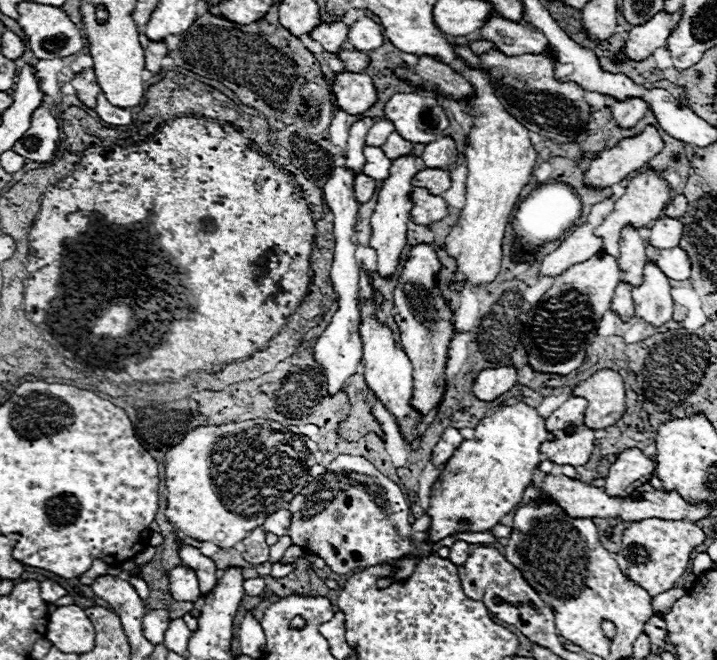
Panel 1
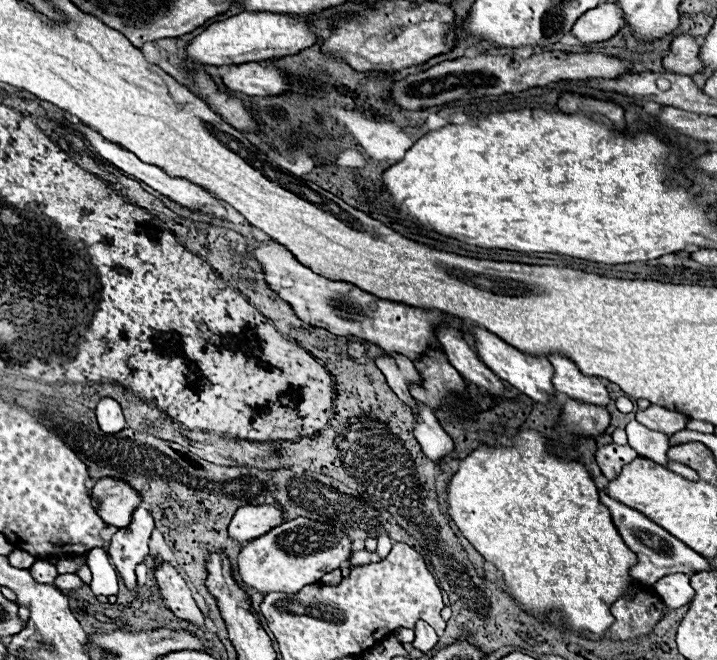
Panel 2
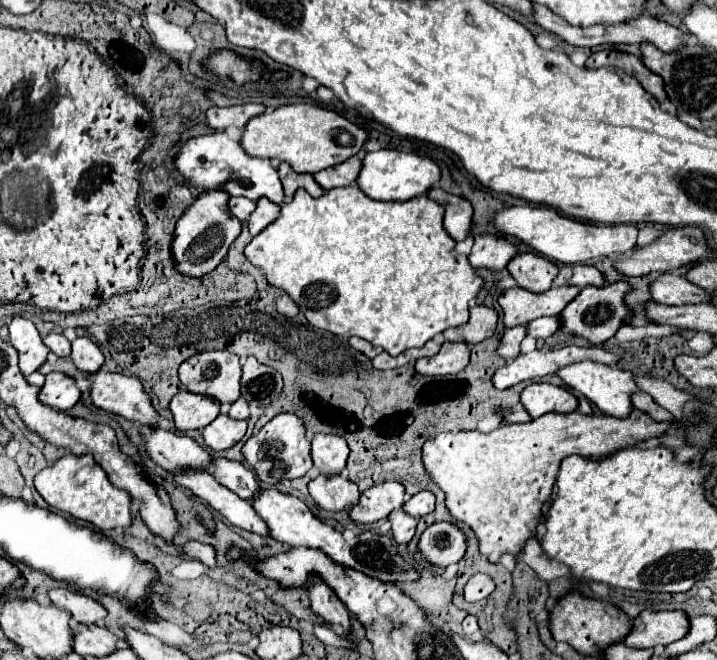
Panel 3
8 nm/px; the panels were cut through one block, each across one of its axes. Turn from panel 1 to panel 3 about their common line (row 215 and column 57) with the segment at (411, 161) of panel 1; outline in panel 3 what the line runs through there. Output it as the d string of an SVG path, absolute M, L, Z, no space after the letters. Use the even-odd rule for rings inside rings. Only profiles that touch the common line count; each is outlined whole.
M52 372L46 376L46 382L40 390L42 404L46 404L54 410L66 412L72 406L76 406L78 400L80 400L80 390L76 388L76 384L70 376L60 374L60 372Z

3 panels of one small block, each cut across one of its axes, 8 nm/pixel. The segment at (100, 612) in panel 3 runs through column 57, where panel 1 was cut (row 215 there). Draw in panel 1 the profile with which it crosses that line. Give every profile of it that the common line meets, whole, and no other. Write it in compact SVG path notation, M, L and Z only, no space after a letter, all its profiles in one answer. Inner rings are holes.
M602 200L602 202L594 204L586 222L576 226L572 230L572 234L554 252L550 252L542 260L542 264L538 268L540 278L554 278L554 276L562 274L566 268L570 268L572 264L584 262L588 258L592 258L594 254L598 254L602 250L602 240L598 236L594 236L594 228L598 224L602 224L602 220L608 216L612 206L614 206L612 200Z

